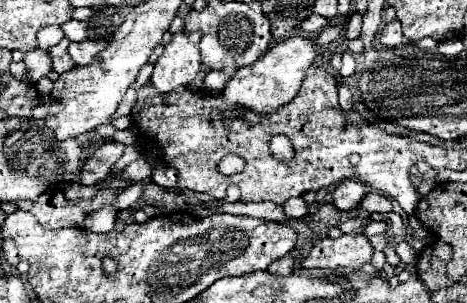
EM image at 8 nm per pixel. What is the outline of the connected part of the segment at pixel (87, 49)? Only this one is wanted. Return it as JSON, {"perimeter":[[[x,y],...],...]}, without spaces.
{"perimeter":[[[82,40],[82,42],[70,42],[68,54],[76,66],[84,66],[90,64],[94,56],[104,48],[106,48],[106,40]]]}

